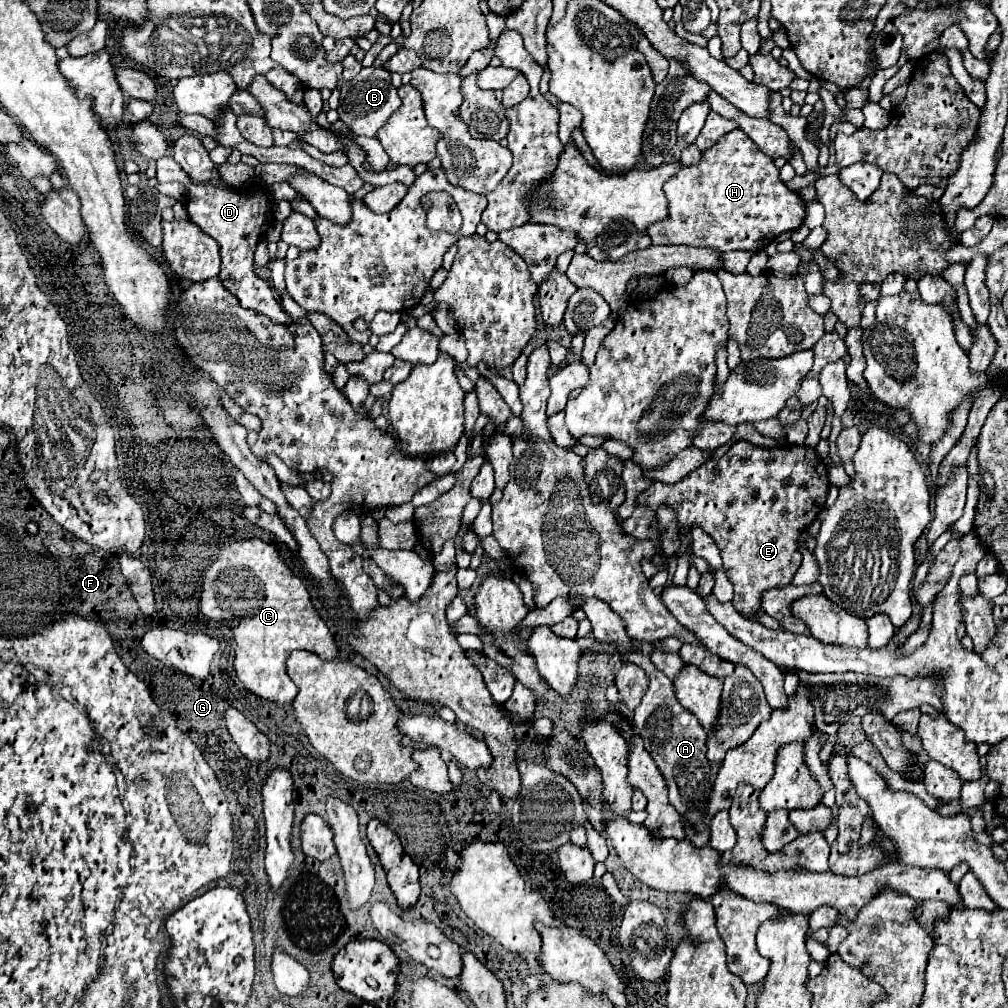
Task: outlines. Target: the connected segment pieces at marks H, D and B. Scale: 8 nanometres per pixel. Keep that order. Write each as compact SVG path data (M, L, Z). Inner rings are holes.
M734 129L712 149L704 151L700 165L682 167L676 175L672 175L664 185L664 193L668 197L670 215L668 221L660 221L648 229L654 245L714 245L720 251L746 249L756 253L772 243L780 233L798 229L806 219L804 199L780 181L778 167L772 157L764 155L742 129Z
M168 155L156 161L158 171L156 179L160 183L168 181L178 181L186 187L188 191L188 201L186 209L190 215L190 221L200 225L204 233L208 233L212 239L220 243L220 255L222 255L222 269L220 269L220 281L224 287L238 297L238 301L246 309L254 309L258 313L264 313L266 317L274 319L276 323L288 323L286 313L282 311L276 295L272 293L272 287L256 277L254 273L254 249L258 241L266 235L270 225L274 223L274 213L272 213L272 195L266 191L266 187L260 181L252 181L246 187L234 189L226 183L212 185L212 183L194 183L188 173Z
M364 67L348 85L340 85L340 119L356 133L366 137L376 137L376 133L386 125L388 117L400 109L402 101L398 97L398 89L390 81L390 71Z

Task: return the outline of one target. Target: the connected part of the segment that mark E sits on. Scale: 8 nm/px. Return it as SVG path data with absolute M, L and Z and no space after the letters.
M736 441L726 455L720 459L706 461L696 471L686 475L682 481L674 485L666 485L656 481L654 491L652 487L638 495L638 505L650 505L656 509L656 505L672 505L678 511L678 521L682 525L700 525L718 545L722 561L724 561L724 573L734 585L734 607L748 619L756 621L764 615L762 609L762 595L766 589L790 585L794 573L798 571L802 563L800 553L800 535L812 525L816 519L820 507L824 507L826 495L828 495L830 483L828 483L828 471L822 461L822 457L816 453L816 449L806 445L782 445L772 449L756 447L748 441Z

